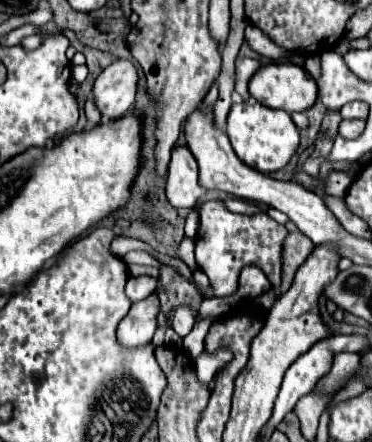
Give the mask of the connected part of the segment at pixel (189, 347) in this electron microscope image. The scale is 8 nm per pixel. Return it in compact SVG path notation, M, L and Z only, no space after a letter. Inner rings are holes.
M196 317L196 323L192 327L192 331L184 337L184 349L190 353L192 359L196 359L202 351L204 351L204 339L208 335L208 329L212 327L216 319L202 319L202 317Z

